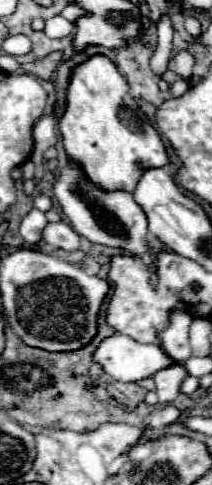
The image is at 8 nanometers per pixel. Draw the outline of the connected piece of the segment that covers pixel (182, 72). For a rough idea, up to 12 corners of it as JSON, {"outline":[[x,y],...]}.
{"outline":[[190,52],[176,54],[176,74],[190,80],[194,56]]}

